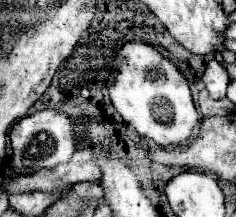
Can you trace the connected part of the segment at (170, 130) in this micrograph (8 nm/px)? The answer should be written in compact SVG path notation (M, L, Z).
M132 40L116 52L114 74L108 78L108 94L124 122L160 146L188 140L198 126L198 112L192 102L188 80L170 60L146 42Z

